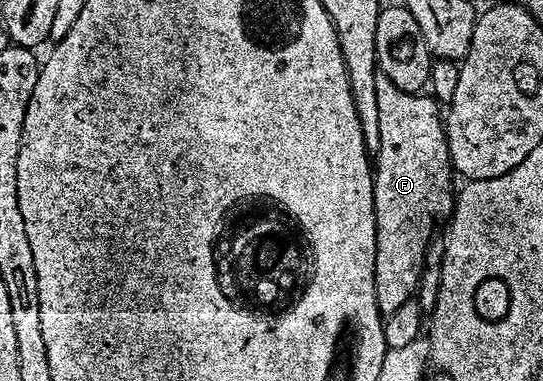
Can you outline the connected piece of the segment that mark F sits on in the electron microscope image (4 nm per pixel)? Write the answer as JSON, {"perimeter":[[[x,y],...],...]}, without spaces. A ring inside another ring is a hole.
{"perimeter":[[[380,72],[375,75],[375,96],[379,102],[379,147],[375,151],[373,175],[373,206],[377,224],[375,295],[379,311],[388,315],[399,311],[403,303],[414,300],[418,292],[421,274],[425,272],[425,255],[435,241],[433,217],[449,219],[453,216],[455,170],[449,159],[443,109],[432,96],[399,91],[399,87]]]}

